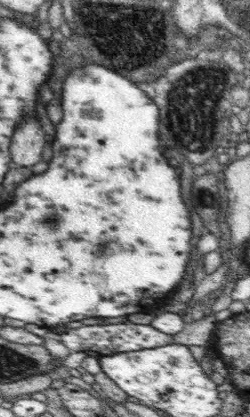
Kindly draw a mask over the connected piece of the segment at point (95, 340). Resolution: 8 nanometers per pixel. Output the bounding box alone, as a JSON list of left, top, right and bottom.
[60,322,173,356]

